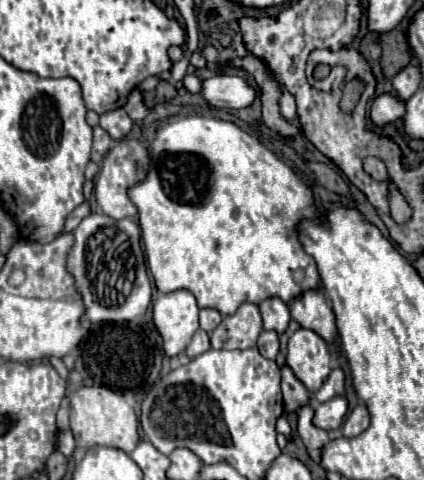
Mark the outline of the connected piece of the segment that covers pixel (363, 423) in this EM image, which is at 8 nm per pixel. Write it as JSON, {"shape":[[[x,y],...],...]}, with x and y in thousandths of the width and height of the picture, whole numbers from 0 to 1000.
{"shape":[[[844,844],[830,852],[830,860],[816,869],[811,885],[807,885],[807,902],[811,910],[840,910],[849,906],[858,894],[868,894],[873,885],[873,865],[868,852],[858,844]]]}

